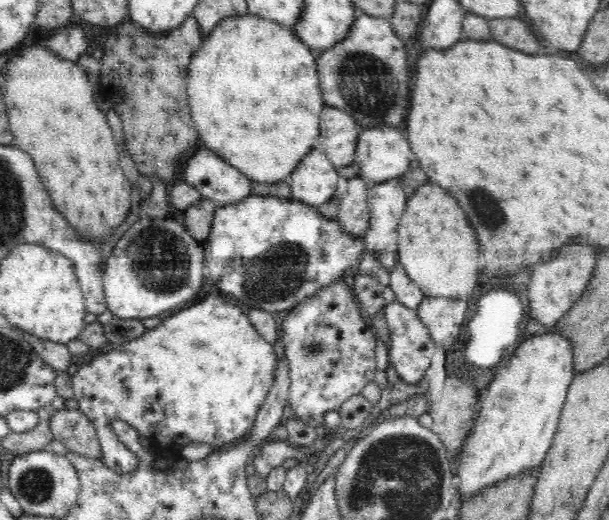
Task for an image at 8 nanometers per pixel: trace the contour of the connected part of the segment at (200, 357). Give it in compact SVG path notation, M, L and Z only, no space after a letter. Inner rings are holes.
M209 296L203 304L193 306L191 310L185 310L185 312L177 314L175 318L165 318L161 324L157 324L157 326L153 324L153 328L151 328L150 324L146 331L138 338L124 342L121 346L110 347L109 349L94 353L89 364L84 364L85 366L81 366L78 372L75 372L75 376L72 378L72 387L75 392L75 399L79 405L78 410L91 421L92 426L96 429L96 436L98 437L101 451L103 452L101 459L111 470L119 474L125 474L133 472L139 466L139 457L127 448L125 444L122 444L117 435L111 431L110 422L113 419L126 422L132 428L135 428L141 438L144 436L147 438L157 436L157 440L161 444L167 444L171 440L171 436L173 436L173 440L177 442L177 446L181 446L182 448L183 446L187 446L187 444L195 444L195 442L203 442L211 446L213 450L230 447L233 444L244 441L251 434L251 428L253 428L257 414L262 408L263 402L270 394L271 387L275 383L276 365L278 364L277 358L279 356L278 351L279 347L277 345L263 340L255 332L255 328L251 326L247 314L241 308L229 304L221 296L215 296L215 298Z

